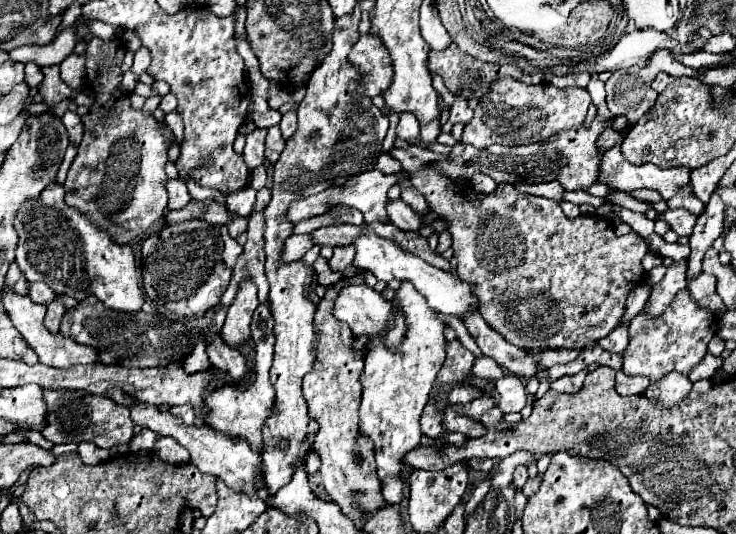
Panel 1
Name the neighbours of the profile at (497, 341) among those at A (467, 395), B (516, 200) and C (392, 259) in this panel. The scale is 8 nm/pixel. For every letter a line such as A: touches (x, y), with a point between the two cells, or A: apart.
A: apart
B: touches (502, 335)
C: touches (470, 315)

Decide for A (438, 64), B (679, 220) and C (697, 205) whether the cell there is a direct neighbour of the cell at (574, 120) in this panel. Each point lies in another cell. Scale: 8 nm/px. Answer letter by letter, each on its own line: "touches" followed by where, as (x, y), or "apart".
A: touches (510, 77)
B: apart
C: apart

